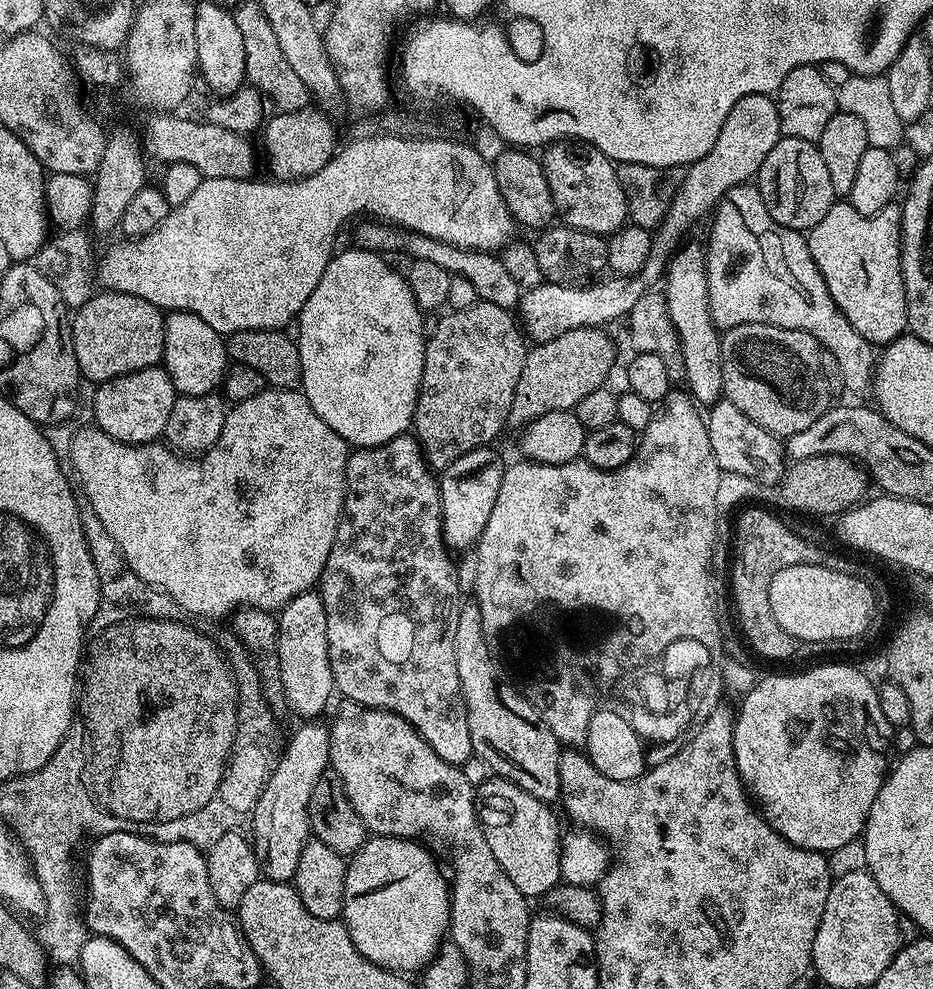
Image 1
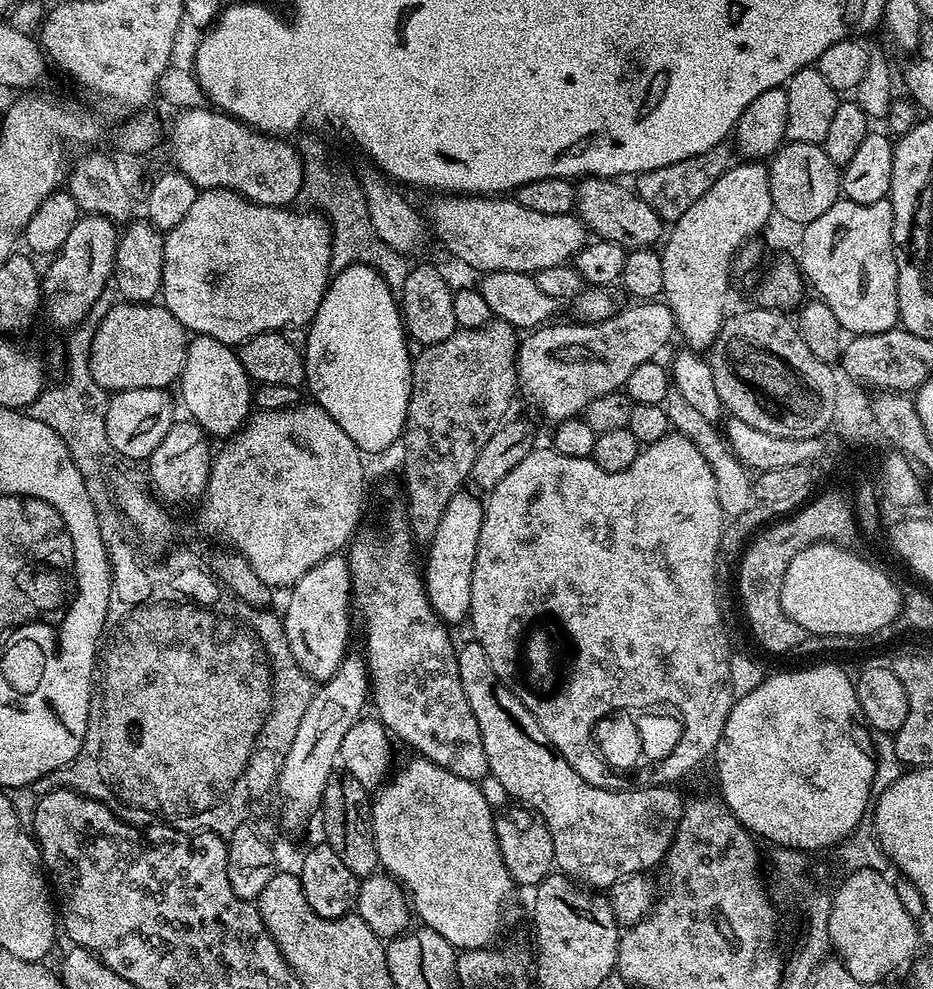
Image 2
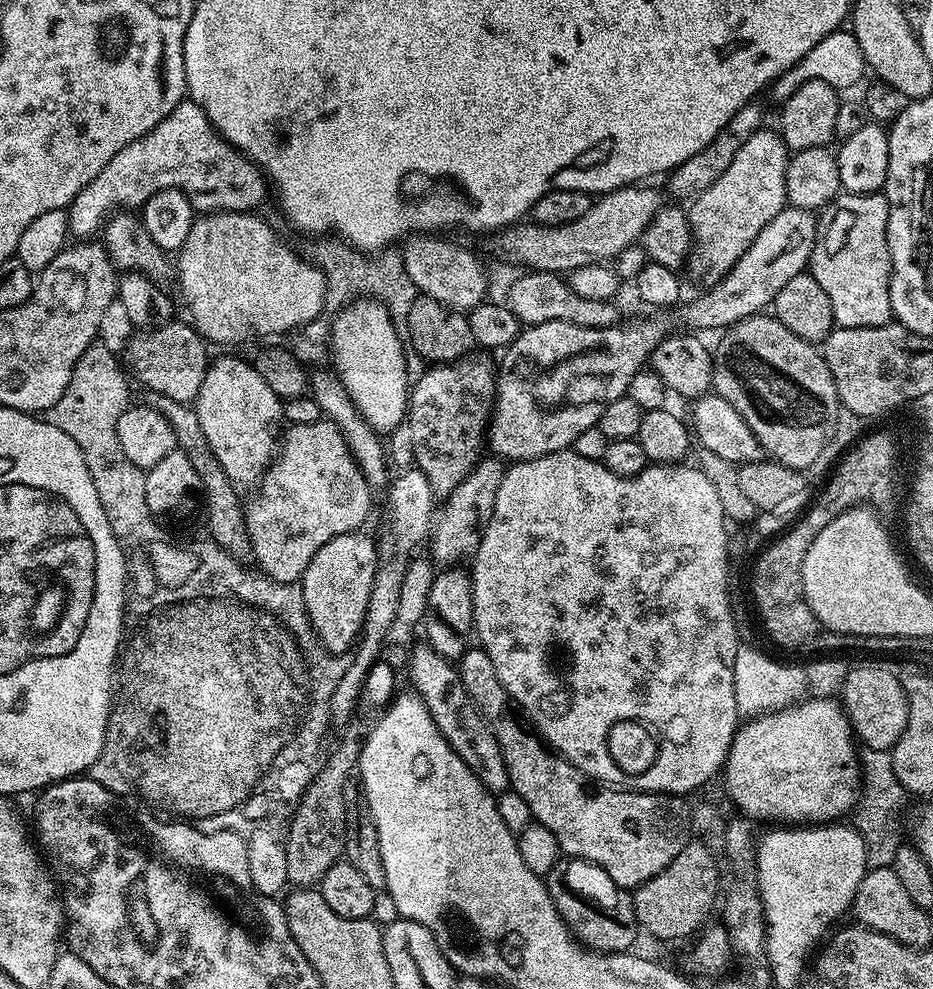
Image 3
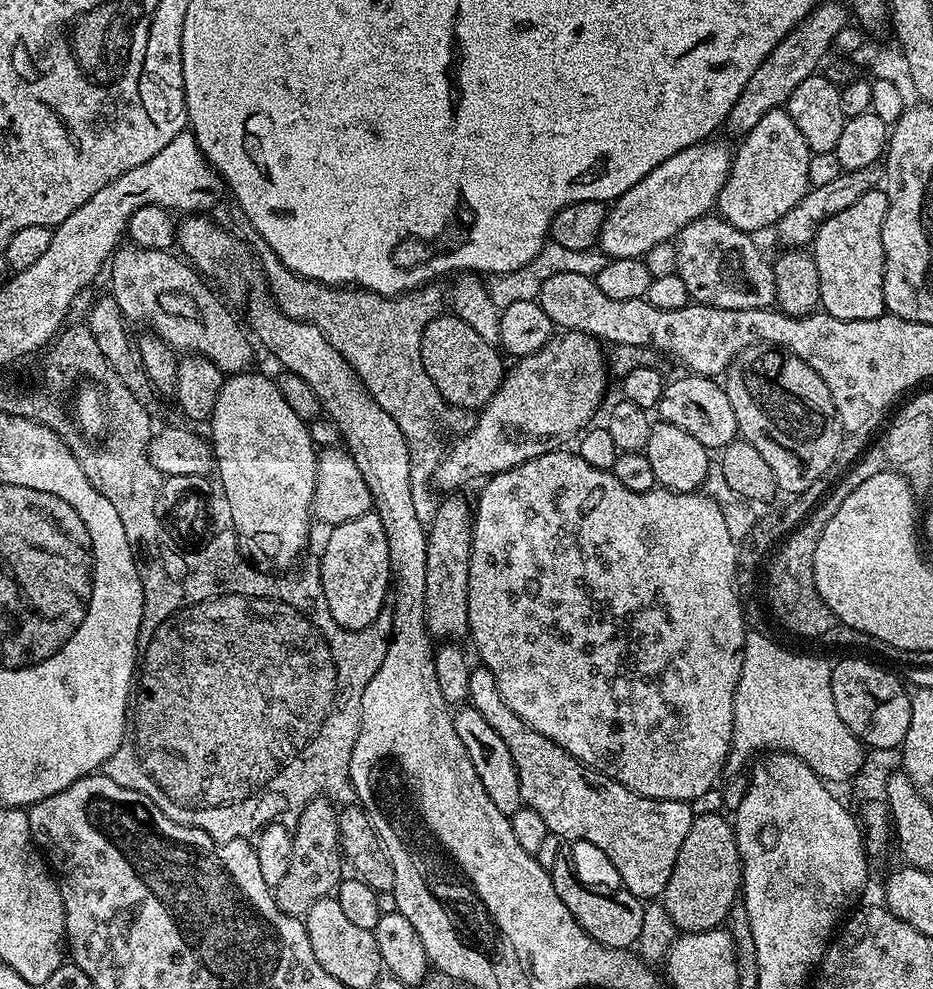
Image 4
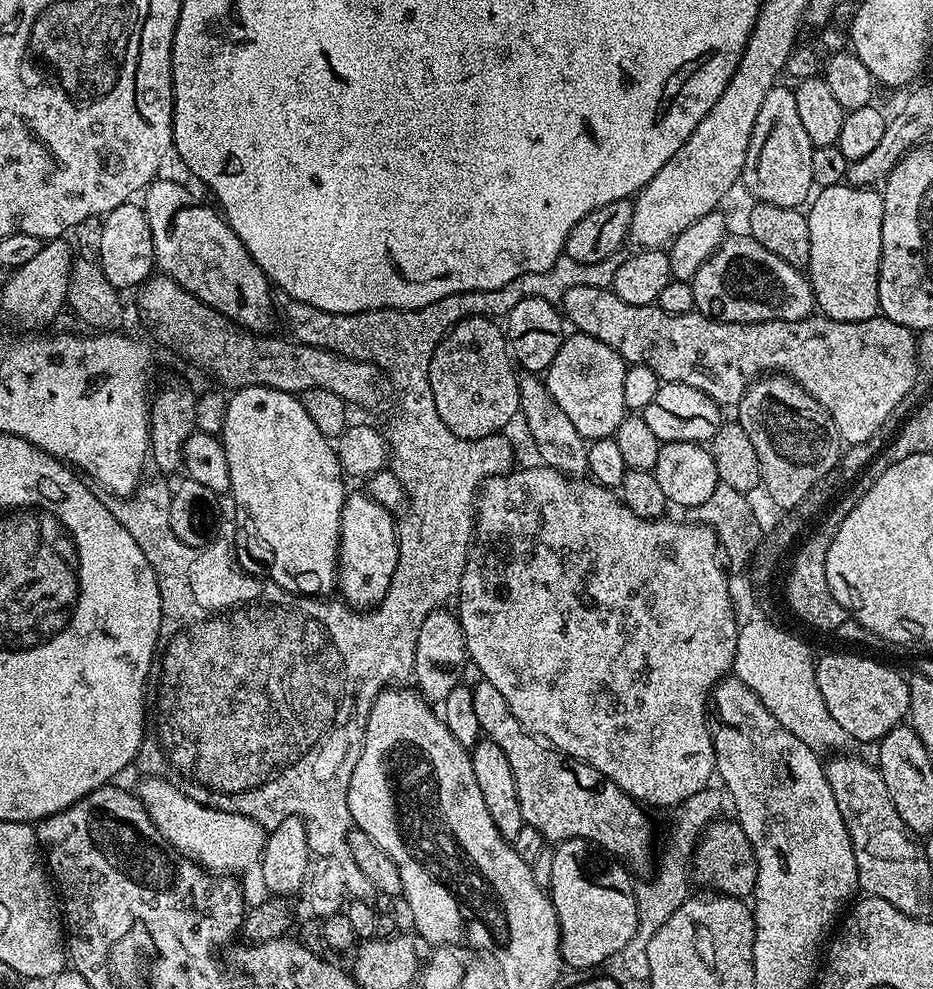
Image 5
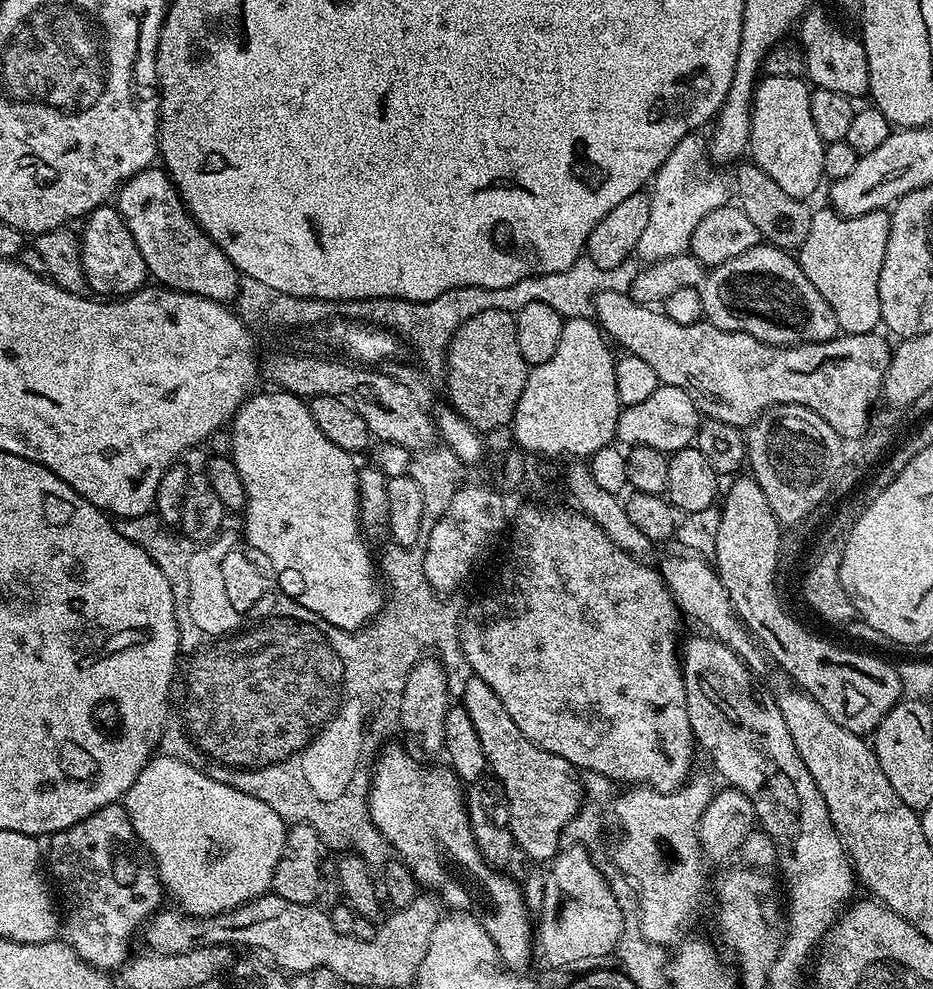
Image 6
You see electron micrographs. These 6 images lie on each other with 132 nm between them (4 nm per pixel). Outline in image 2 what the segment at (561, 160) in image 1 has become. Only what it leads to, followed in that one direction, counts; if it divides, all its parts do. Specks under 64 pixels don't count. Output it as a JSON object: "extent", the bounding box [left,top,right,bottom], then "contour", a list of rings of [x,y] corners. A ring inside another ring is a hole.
{"extent":[575,176,665,250],"contour":[[[603,176],[583,177],[575,185],[575,215],[580,217],[593,237],[621,244],[626,250],[653,247],[657,243],[655,240],[659,241],[665,235],[665,225],[658,213],[650,210],[650,206],[646,206],[631,187],[623,188],[620,184],[623,183]]]}

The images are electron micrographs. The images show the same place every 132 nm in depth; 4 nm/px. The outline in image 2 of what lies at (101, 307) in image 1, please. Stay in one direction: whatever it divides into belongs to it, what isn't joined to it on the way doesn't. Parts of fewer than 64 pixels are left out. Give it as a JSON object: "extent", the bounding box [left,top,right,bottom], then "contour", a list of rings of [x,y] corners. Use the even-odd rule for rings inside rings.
{"extent":[90,302,190,394],"contour":[[[119,302],[111,309],[105,311],[100,325],[96,328],[94,342],[90,350],[90,372],[94,374],[94,382],[102,386],[109,394],[125,392],[126,390],[138,390],[139,388],[171,389],[179,381],[182,370],[186,366],[186,354],[190,333],[188,329],[170,314],[170,310],[159,303],[129,304]]]}

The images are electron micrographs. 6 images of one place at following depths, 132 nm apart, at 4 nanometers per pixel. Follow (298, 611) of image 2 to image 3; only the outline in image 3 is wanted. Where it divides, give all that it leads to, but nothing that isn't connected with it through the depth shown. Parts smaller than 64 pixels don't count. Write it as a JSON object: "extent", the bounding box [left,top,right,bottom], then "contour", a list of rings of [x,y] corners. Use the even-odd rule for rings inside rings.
{"extent":[302,531,376,654],"contour":[[[363,531],[347,532],[322,546],[302,577],[304,601],[312,629],[329,652],[344,654],[357,643],[364,626],[370,586],[374,586],[376,541]]]}

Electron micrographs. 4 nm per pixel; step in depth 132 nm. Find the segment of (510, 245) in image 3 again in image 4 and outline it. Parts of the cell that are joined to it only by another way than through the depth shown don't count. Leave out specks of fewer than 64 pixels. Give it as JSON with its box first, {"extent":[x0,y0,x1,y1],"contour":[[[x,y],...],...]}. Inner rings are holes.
{"extent":[599,138,733,260],"contour":[[[712,138],[703,144],[695,144],[674,154],[674,158],[666,158],[666,162],[662,162],[662,166],[650,170],[650,174],[646,174],[646,178],[642,178],[642,182],[630,186],[630,190],[626,190],[626,194],[611,201],[608,217],[600,231],[599,251],[614,260],[640,258],[654,246],[675,241],[680,231],[698,217],[709,215],[716,208],[718,194],[726,182],[729,170],[732,169],[733,153],[730,148],[728,152],[727,146],[716,139],[720,138]]]}

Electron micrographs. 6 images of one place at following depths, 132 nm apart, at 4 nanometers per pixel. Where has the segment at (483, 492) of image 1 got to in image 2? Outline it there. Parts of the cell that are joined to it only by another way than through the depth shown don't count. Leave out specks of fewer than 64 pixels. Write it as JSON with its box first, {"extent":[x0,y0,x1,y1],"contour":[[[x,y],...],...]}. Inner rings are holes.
{"extent":[422,490,485,626],"contour":[[[461,490],[450,498],[446,510],[442,514],[442,522],[438,522],[438,530],[434,530],[434,538],[427,544],[428,565],[425,563],[422,568],[424,587],[428,590],[428,597],[438,613],[441,620],[449,626],[455,626],[469,619],[470,616],[470,590],[472,589],[472,575],[476,565],[476,555],[478,554],[478,538],[482,530],[484,521],[485,501],[475,496],[475,491]]]}

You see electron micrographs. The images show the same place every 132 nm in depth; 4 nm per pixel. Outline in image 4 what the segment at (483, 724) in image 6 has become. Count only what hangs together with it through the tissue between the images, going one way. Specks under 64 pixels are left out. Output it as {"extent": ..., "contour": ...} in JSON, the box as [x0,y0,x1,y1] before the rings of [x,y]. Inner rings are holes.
{"extent":[467,668,694,902],"contour":[[[472,668],[467,703],[506,742],[506,750],[510,750],[510,758],[514,758],[518,770],[524,804],[542,814],[551,835],[568,842],[585,840],[598,846],[610,858],[622,887],[642,902],[663,897],[678,850],[682,850],[682,841],[690,834],[694,811],[689,801],[640,796],[617,780],[581,766],[562,746],[534,732],[506,706],[498,682],[488,668]]]}

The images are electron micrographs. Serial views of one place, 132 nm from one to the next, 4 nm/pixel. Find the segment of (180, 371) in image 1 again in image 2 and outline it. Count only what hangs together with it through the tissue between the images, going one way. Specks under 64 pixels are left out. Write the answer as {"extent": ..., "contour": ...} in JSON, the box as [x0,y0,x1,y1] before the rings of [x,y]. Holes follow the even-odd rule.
{"extent":[178,335,254,438],"contour":[[[193,335],[188,342],[186,366],[178,381],[180,396],[189,417],[209,437],[231,438],[248,423],[254,412],[254,381],[242,366],[237,349],[209,336]]]}

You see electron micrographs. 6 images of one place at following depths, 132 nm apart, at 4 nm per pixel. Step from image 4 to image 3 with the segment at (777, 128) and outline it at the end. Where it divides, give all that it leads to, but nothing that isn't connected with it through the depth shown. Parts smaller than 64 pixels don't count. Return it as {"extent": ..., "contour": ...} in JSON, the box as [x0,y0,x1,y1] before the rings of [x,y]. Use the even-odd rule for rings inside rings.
{"extent":[686,131,790,286],"contour":[[[779,131],[755,132],[738,150],[730,167],[706,190],[687,205],[688,225],[692,227],[692,250],[686,261],[689,272],[703,286],[717,284],[746,254],[750,242],[762,234],[762,226],[770,222],[788,204],[786,170],[790,150]]]}

